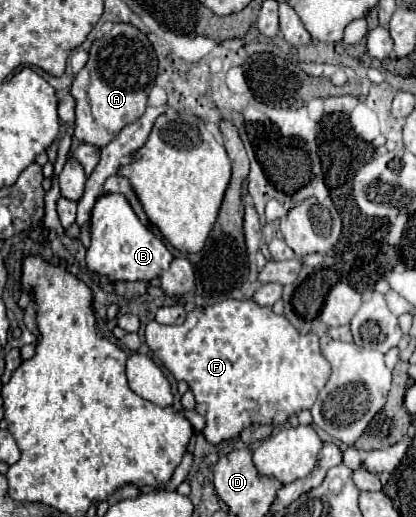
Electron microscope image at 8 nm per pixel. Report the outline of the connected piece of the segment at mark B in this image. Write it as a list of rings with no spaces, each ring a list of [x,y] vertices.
[[[105,193],[91,211],[91,247],[87,249],[87,267],[115,281],[151,281],[159,277],[173,261],[173,255],[135,215],[121,193]]]

